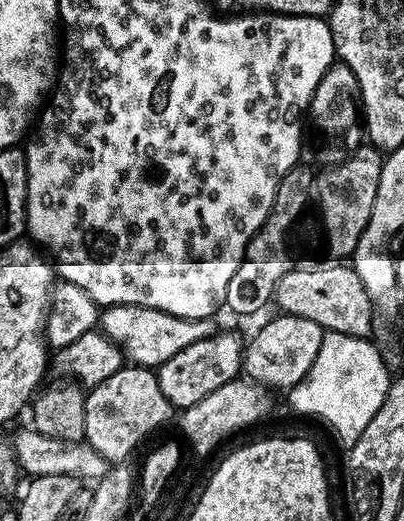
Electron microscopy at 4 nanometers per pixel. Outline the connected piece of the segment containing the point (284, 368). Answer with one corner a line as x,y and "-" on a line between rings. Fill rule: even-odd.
279,314
276,317
276,320
269,321
252,340
249,340
243,353
242,371
250,379
259,384
266,384
272,390
278,390
278,388
290,390
295,384
301,383
302,380
306,379
307,372
313,366
318,350
325,339
325,329
317,322
313,322
304,316

